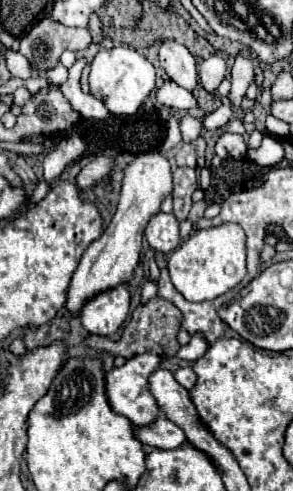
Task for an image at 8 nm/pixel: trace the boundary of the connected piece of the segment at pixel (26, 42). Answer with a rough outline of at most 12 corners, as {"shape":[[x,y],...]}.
{"shape":[[51,18],[21,38],[19,52],[39,76],[59,64],[63,50],[85,50],[87,28]]}

